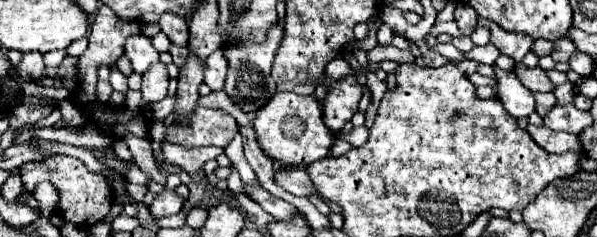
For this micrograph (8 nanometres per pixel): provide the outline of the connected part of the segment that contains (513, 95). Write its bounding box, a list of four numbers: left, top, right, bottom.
[495,68,535,119]

